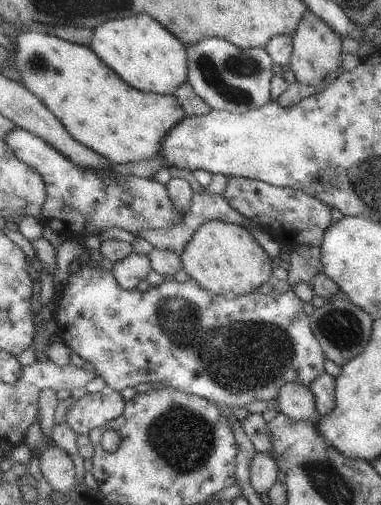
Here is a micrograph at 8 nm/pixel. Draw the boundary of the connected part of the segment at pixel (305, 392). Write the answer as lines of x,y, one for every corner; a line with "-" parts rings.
285,384
279,388
279,396
275,401
278,411
291,420
307,420
316,410
311,388
302,384

